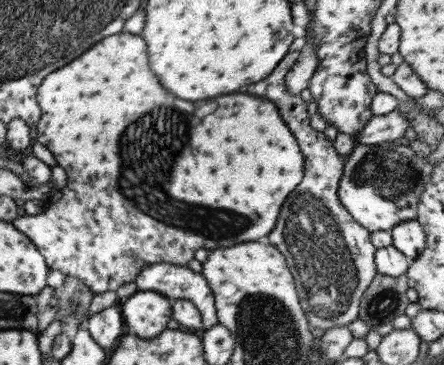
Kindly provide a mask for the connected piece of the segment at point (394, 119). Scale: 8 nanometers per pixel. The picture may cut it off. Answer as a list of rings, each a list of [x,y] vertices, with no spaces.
[[[397,109],[371,116],[355,137],[354,145],[378,145],[403,137],[408,128],[406,117]]]

